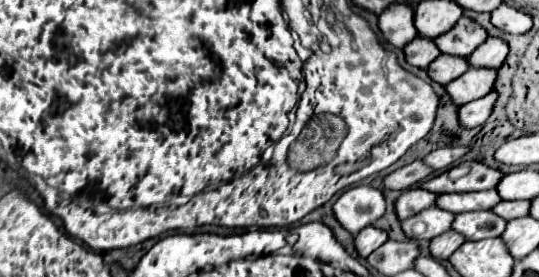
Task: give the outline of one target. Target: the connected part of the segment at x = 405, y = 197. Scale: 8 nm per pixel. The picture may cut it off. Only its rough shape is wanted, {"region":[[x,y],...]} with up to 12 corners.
{"region":[[424,188],[402,192],[396,214],[406,220],[436,204],[438,194]]}

